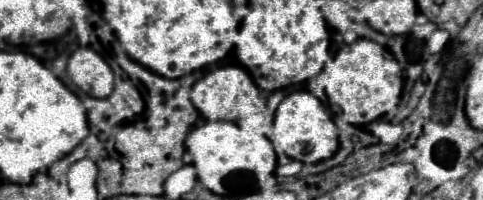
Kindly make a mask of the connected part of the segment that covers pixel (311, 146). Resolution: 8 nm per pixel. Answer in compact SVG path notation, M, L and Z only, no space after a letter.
M294 91L282 99L276 109L274 125L272 125L272 141L278 145L288 157L294 157L302 163L318 163L328 159L338 149L338 131L324 105L310 91Z

